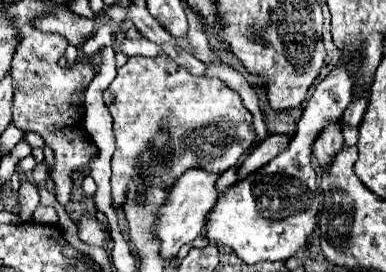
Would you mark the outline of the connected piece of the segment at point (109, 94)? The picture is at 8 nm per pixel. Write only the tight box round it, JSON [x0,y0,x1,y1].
[104,55,256,207]

